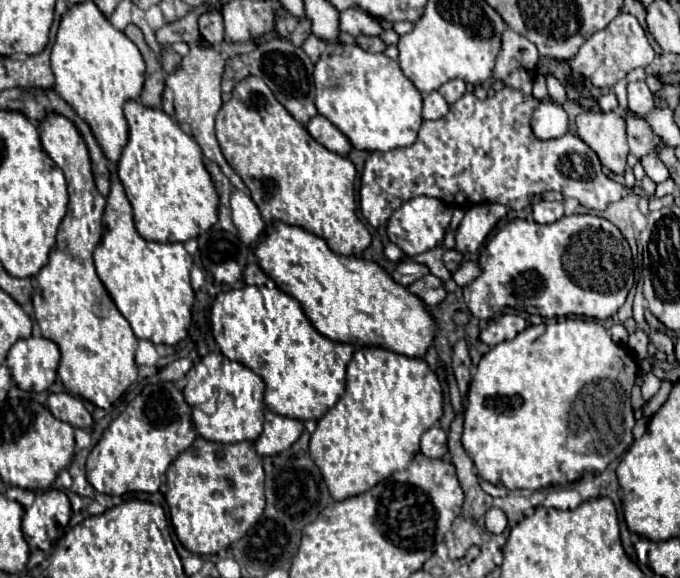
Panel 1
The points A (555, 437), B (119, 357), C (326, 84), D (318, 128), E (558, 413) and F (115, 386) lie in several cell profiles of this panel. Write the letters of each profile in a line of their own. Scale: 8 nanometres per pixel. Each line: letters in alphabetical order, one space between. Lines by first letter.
A E
B F
C
D

